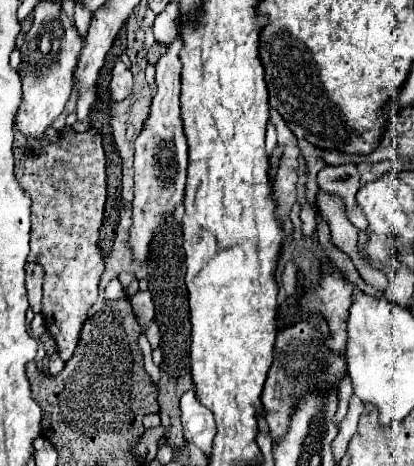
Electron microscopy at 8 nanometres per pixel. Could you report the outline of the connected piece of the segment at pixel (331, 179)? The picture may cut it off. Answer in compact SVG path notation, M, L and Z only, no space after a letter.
M342 164L342 166L326 166L318 172L318 186L324 192L338 194L348 208L348 218L358 230L366 230L368 222L362 214L362 208L356 202L356 192L360 188L360 176L356 164Z

